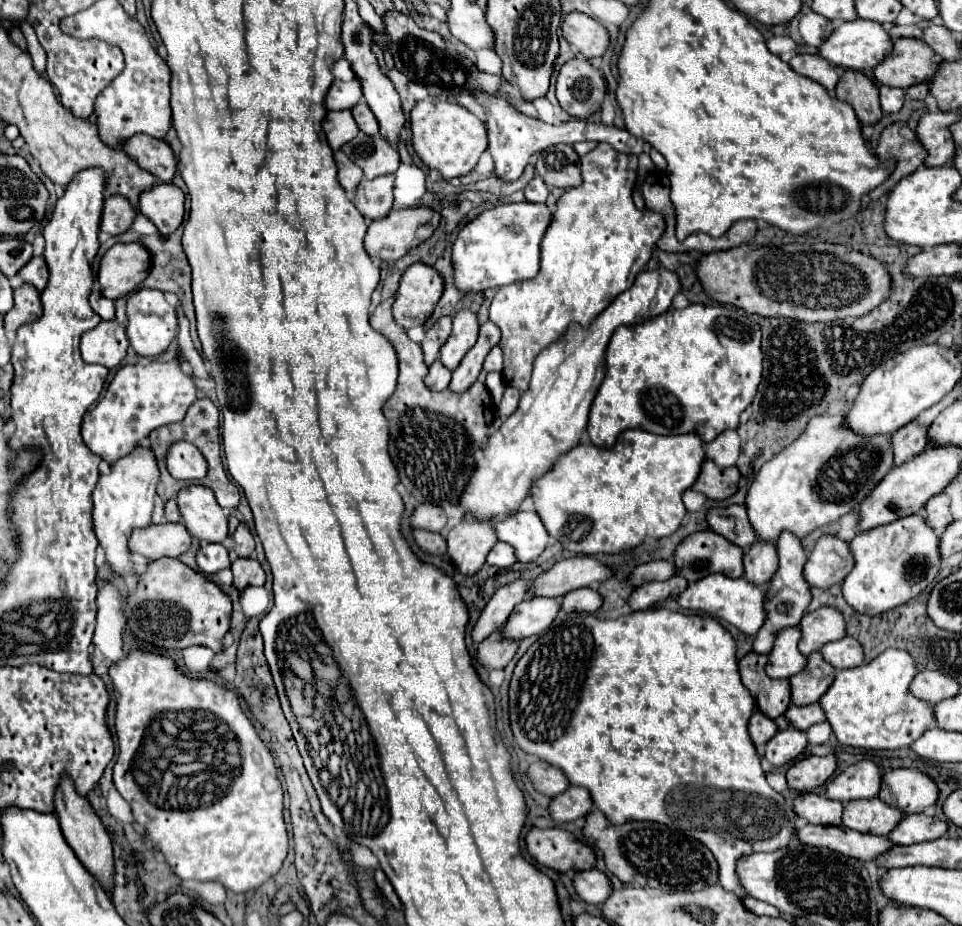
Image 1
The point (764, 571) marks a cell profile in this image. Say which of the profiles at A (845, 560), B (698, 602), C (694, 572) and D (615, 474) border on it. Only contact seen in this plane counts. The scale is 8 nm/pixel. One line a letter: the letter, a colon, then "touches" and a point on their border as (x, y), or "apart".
A: apart
B: touches (753, 582)
C: touches (743, 564)
D: apart

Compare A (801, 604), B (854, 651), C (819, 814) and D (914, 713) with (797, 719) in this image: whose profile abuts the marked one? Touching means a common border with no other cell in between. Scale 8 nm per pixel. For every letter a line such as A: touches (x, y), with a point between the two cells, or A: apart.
A: apart
B: apart
C: apart
D: touches (823, 709)

